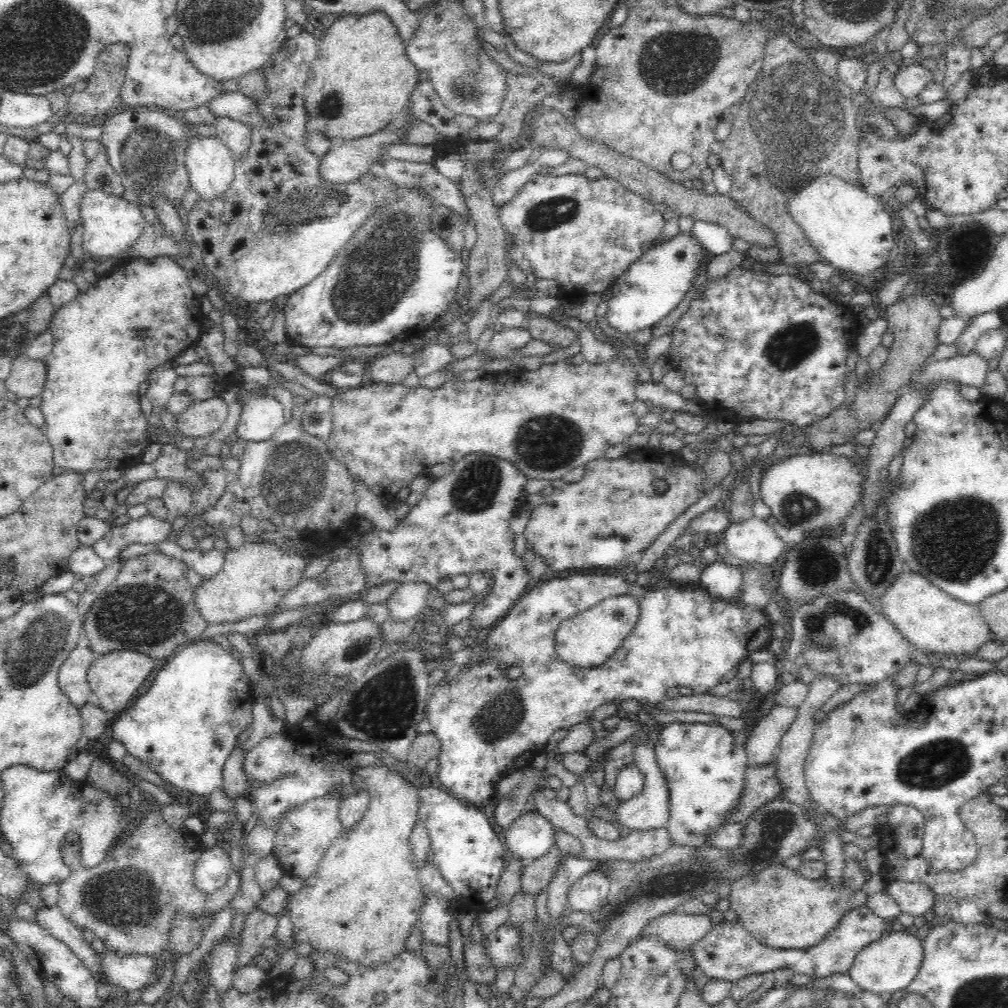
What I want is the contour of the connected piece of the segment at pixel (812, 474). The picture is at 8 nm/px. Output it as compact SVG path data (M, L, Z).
M829 452L808 455L793 455L779 463L774 463L768 470L762 473L759 482L760 499L770 509L770 515L776 518L780 526L786 528L798 528L794 534L800 538L802 532L809 532L824 528L834 528L846 520L846 516L852 512L854 504L860 500L860 484L862 478L858 474L856 462L850 461L846 456L837 456Z

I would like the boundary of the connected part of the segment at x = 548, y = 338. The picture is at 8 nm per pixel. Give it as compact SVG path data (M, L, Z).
M530 315L530 318L524 321L523 327L530 333L531 338L548 343L553 350L568 348L575 337L571 328L562 326L544 315Z

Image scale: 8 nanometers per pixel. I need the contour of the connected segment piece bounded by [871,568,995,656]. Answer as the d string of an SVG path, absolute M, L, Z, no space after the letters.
M905 568L905 570L903 570L901 572L901 574L896 578L896 581L893 581L893 584L888 586L886 589L885 589L885 592L881 594L881 596L876 599L876 600L871 600L872 602L873 601L876 601L878 603L880 603L880 607L882 607L882 610L880 612L880 614L882 613L882 616L884 616L888 621L890 621L890 623L892 623L892 625L894 625L894 627L896 627L896 630L898 630L898 632L900 632L900 634L902 634L902 636L904 636L904 639L912 646L912 648L916 651L920 651L922 653L925 653L925 654L937 654L937 655L959 655L959 654L973 654L974 652L976 652L981 646L983 646L983 644L985 642L988 642L988 641L991 641L991 640L994 640L995 637L992 635L992 632L989 630L988 628L988 625L986 624L986 621L983 620L983 617L981 616L981 611L980 611L980 608L978 605L974 605L974 604L967 604L967 603L964 603L964 602L961 602L961 601L958 601L958 600L955 600L954 598L951 598L947 593L944 593L938 586L935 586L934 584L932 584L932 582L928 581L926 578L924 578L924 576L921 576L920 574L917 574L917 572L914 572L912 570L909 570L908 568Z

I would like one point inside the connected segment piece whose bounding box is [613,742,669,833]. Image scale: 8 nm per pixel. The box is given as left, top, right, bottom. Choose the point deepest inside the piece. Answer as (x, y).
(649, 809)

